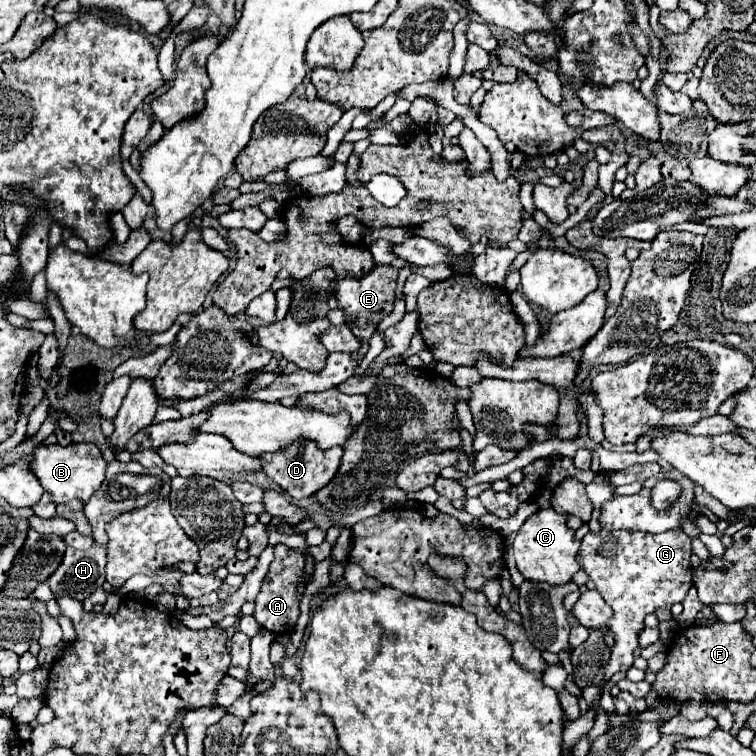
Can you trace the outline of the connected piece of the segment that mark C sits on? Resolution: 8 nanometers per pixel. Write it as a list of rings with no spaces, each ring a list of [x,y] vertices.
[[[548,508],[548,510],[538,510],[536,514],[532,514],[524,524],[522,528],[518,530],[516,534],[516,540],[514,540],[514,560],[516,560],[516,568],[520,570],[520,574],[526,578],[526,580],[532,580],[532,582],[548,582],[550,586],[562,586],[566,582],[570,582],[570,578],[580,570],[578,562],[576,562],[576,556],[578,556],[578,548],[580,548],[580,542],[574,538],[574,530],[570,530],[566,526],[566,514],[558,514],[556,510]]]

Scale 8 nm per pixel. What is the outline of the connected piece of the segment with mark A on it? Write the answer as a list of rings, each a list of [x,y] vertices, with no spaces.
[[[284,544],[276,546],[274,552],[274,562],[270,564],[270,570],[266,574],[266,578],[262,580],[262,588],[260,594],[256,596],[256,612],[254,618],[260,622],[260,626],[264,626],[266,630],[274,632],[274,634],[292,634],[296,622],[298,622],[298,614],[300,614],[300,598],[298,598],[298,584],[306,574],[306,556],[300,550],[292,550]]]

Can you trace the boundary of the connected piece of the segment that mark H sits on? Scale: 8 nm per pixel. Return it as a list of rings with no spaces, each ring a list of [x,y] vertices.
[[[92,546],[88,550],[66,548],[62,564],[48,578],[48,586],[54,592],[54,596],[86,600],[92,592],[102,588],[104,566],[106,550],[102,546]]]

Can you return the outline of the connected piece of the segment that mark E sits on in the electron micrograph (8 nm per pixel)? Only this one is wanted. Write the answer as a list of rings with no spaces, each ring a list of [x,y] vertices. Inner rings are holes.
[[[376,266],[368,276],[364,278],[344,278],[338,282],[338,290],[336,290],[336,302],[338,306],[346,312],[344,314],[344,322],[350,326],[352,334],[362,342],[368,344],[376,326],[380,324],[380,320],[392,312],[394,308],[394,292],[396,292],[396,278],[398,278],[398,270],[388,268],[388,266]]]

